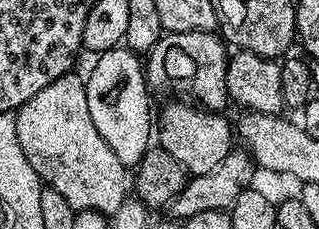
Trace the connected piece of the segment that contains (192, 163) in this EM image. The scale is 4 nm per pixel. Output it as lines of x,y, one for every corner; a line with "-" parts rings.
171,101
163,112
157,115
157,143
162,147
165,153
169,153
169,157
174,157
180,165
187,170
188,176
200,175
201,173
209,173
209,169
217,169
217,165
221,165
221,161
225,161
225,157
233,150
231,143
231,135
233,139
233,127
226,123
222,118
222,114
200,109
198,106
192,105
187,101

